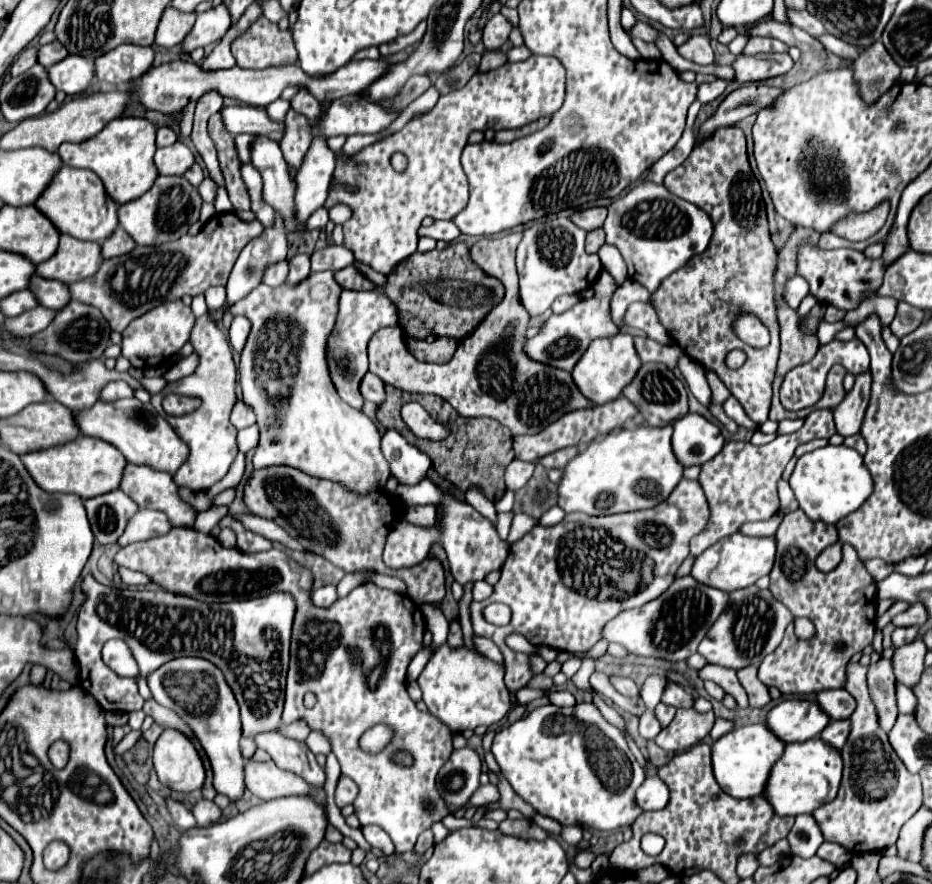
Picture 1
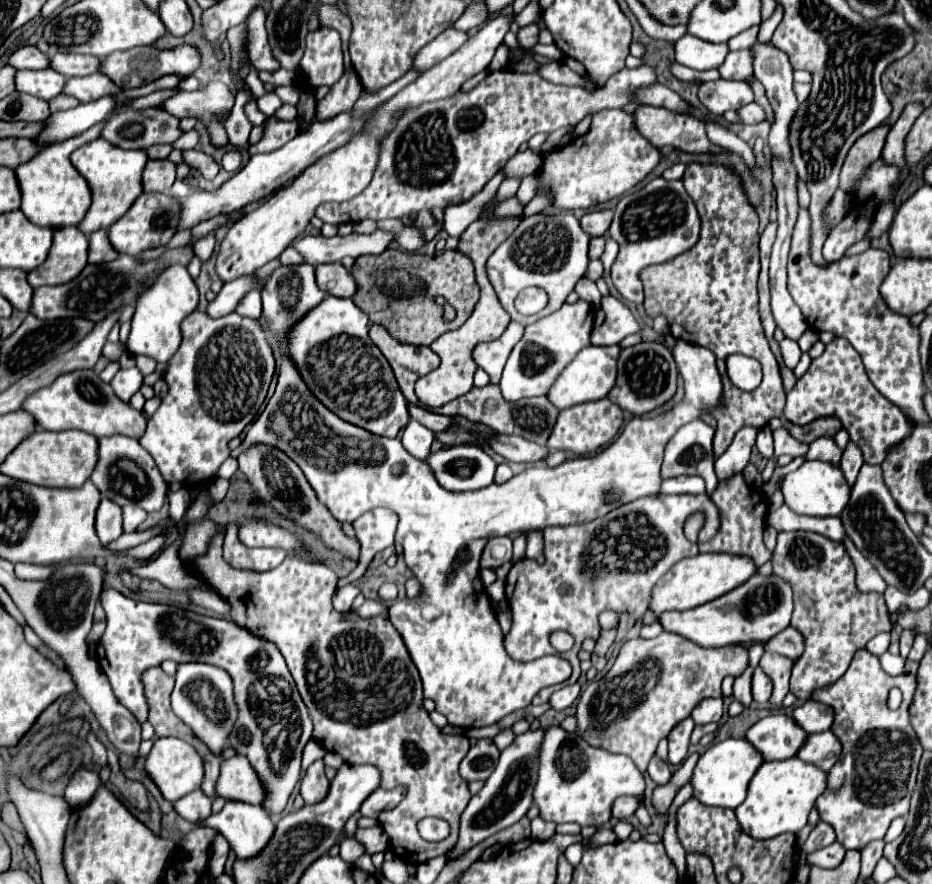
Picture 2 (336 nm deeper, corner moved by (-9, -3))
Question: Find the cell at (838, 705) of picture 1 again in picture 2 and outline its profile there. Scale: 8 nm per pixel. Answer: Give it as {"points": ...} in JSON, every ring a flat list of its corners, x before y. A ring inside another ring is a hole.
{"points":[[807,700,803,706,797,706,793,712,795,722,809,734,831,730,833,724,833,710,831,706]]}

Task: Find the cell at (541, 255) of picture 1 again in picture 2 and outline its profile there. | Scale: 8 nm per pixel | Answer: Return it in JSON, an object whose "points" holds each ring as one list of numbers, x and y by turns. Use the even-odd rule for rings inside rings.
{"points":[[571,212,535,214,523,218,519,228,487,260,489,280,499,296,499,302,511,316,511,320,527,326,555,312,565,302,565,298,573,292,575,284,585,276,585,270,589,266,587,250,589,250,589,236,581,230,579,220],[527,286,541,286,549,294,549,304,545,306,545,310,541,310,535,316,521,316,513,308,513,300]]}

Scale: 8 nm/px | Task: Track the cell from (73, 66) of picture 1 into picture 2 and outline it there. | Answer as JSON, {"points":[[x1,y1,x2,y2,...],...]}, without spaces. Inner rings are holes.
{"points":[[19,70,15,76,15,84,19,92,27,92,31,96,51,100,63,92,67,76,57,70]]}

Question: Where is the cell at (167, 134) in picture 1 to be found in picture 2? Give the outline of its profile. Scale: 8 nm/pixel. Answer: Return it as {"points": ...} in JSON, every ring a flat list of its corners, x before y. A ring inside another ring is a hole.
{"points":[[157,144,157,146,147,148,147,156,153,158,153,160,163,160,163,158,167,158,171,154,171,150,173,150,171,144]]}

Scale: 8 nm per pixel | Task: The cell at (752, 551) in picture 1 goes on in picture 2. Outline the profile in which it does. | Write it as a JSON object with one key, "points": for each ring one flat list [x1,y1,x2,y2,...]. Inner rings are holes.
{"points":[[711,552,711,554,697,554,693,558,683,558,677,562,655,586,651,604,649,608,659,616,665,610,687,610,695,608,699,604,711,602,733,588,745,584,749,576,757,572,757,566,753,566,751,558,737,556,737,554,721,554,721,552]]}

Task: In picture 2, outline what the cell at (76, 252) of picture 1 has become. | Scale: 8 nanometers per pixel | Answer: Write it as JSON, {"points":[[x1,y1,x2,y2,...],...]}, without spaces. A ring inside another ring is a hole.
{"points":[[59,228,53,234,53,246,49,258,27,274,29,284,37,286,53,286,71,282,85,266,89,256,89,240,87,236,75,228]]}

